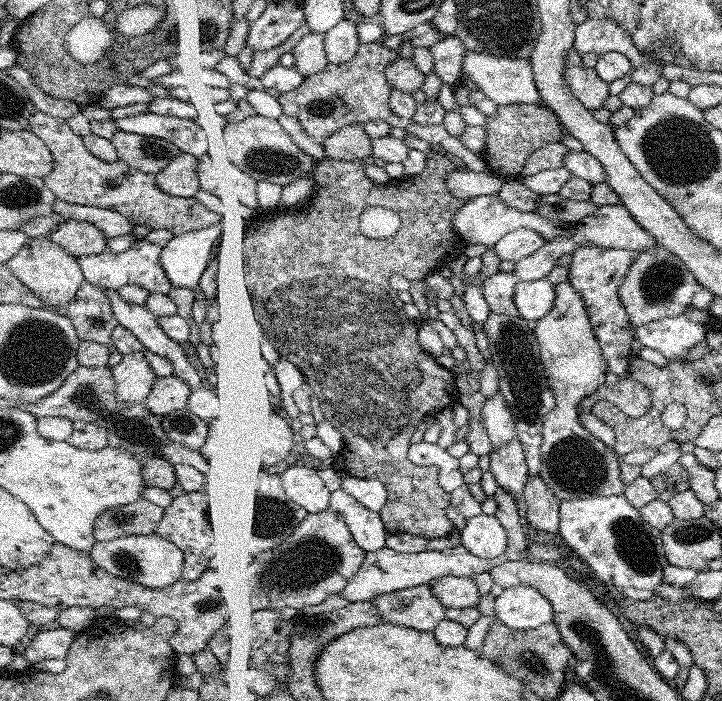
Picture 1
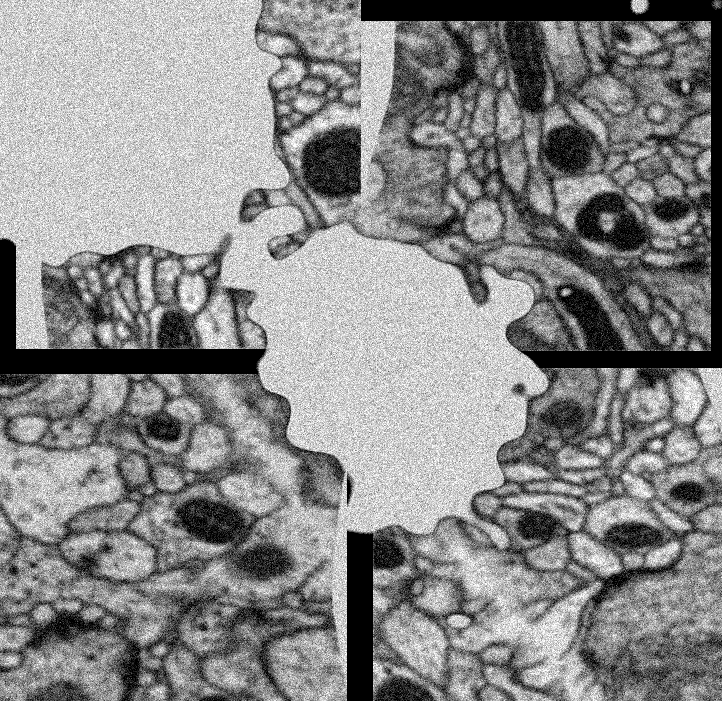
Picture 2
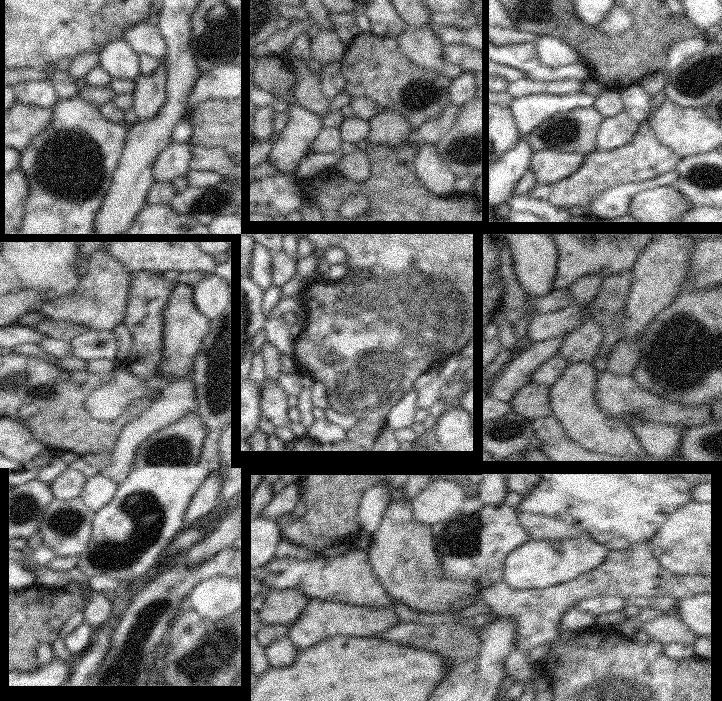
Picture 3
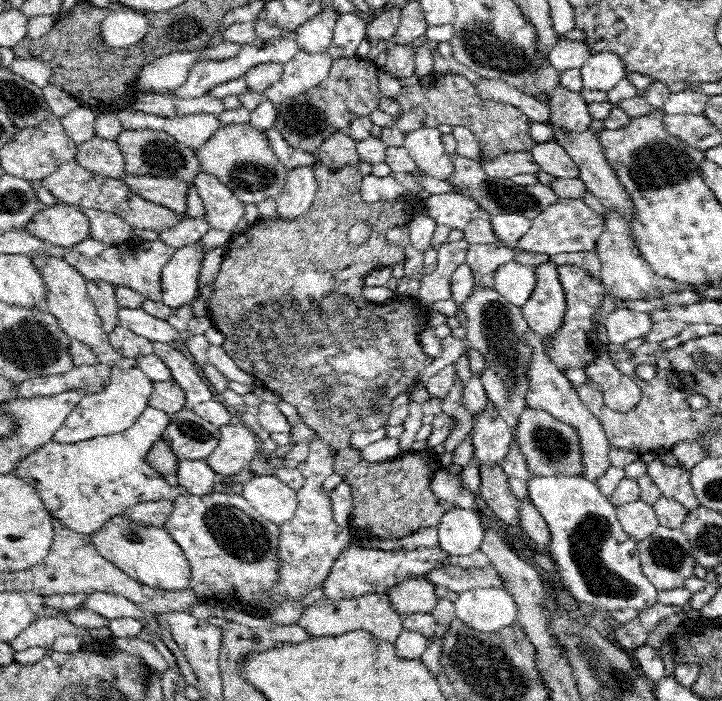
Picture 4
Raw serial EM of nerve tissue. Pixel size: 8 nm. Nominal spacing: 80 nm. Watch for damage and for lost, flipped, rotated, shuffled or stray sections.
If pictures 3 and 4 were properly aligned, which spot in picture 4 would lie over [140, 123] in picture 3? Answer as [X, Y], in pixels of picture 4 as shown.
[585, 129]

